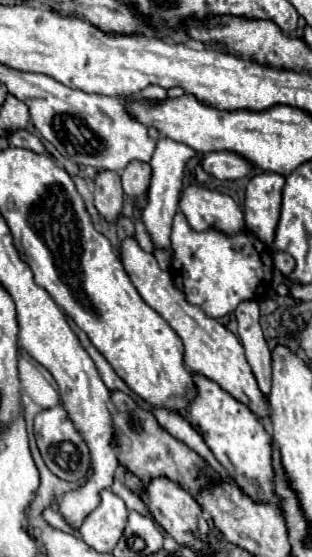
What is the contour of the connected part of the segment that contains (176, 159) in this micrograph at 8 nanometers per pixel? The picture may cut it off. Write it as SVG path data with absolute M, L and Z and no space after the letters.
M158 138L158 144L156 144L156 152L150 160L150 166L152 166L152 182L150 182L150 188L148 188L148 206L142 214L142 220L144 220L144 226L146 230L150 232L156 248L168 248L170 246L170 228L172 228L172 218L174 214L178 212L178 192L184 184L184 168L186 168L186 162L194 156L196 152L182 144L182 142L174 142L170 138Z

